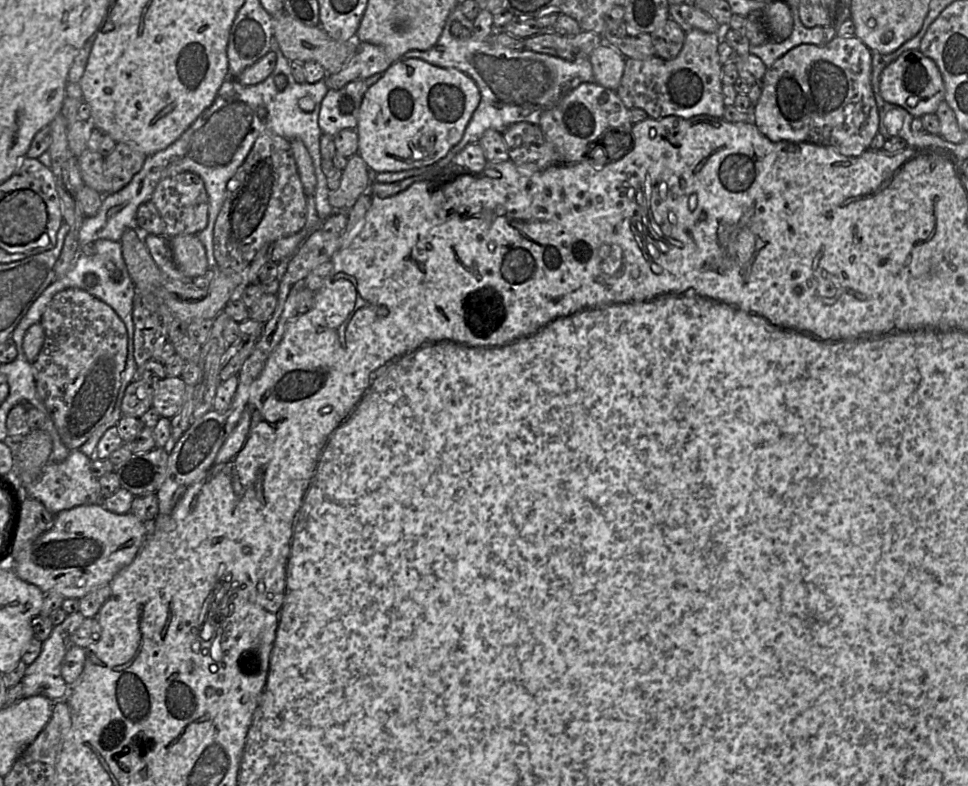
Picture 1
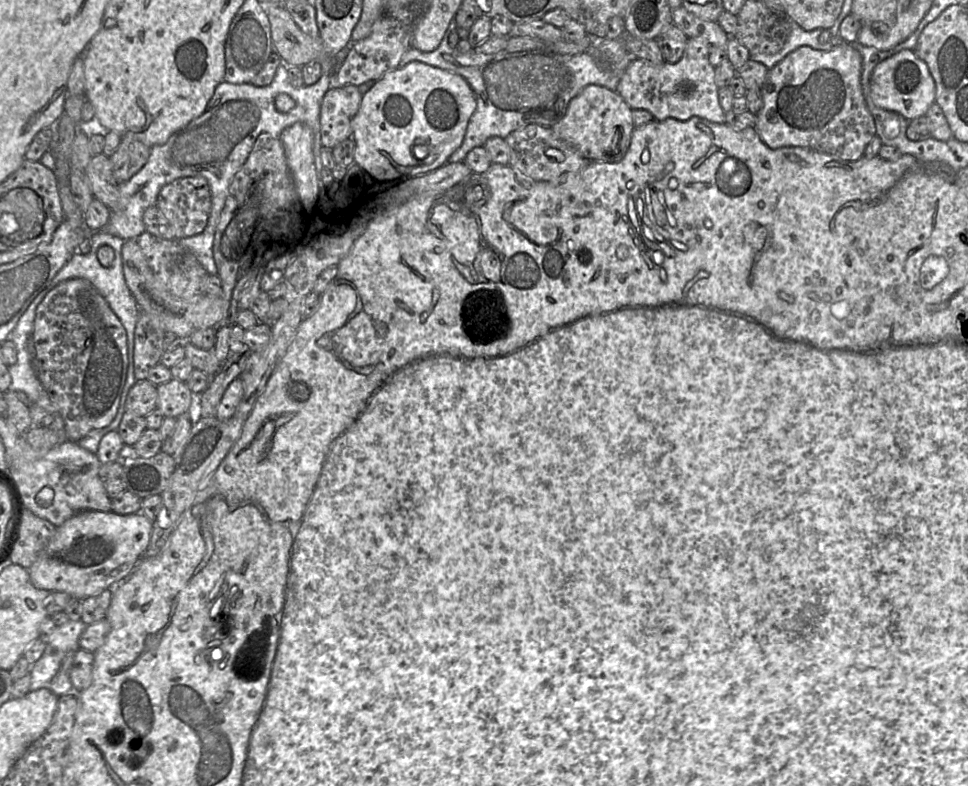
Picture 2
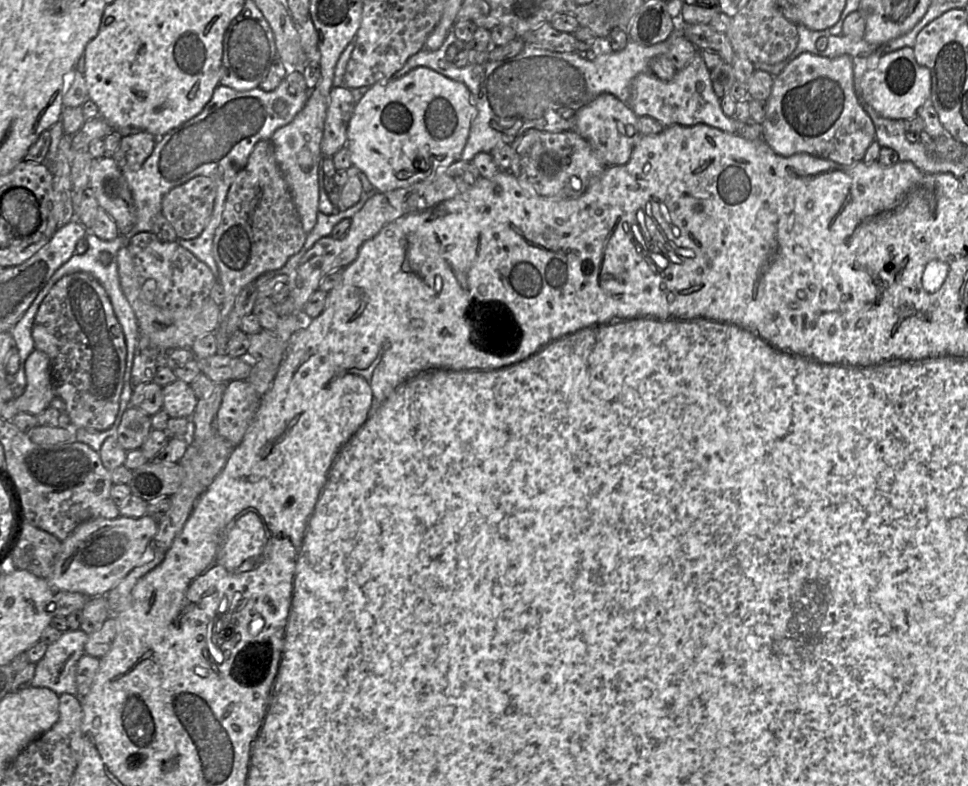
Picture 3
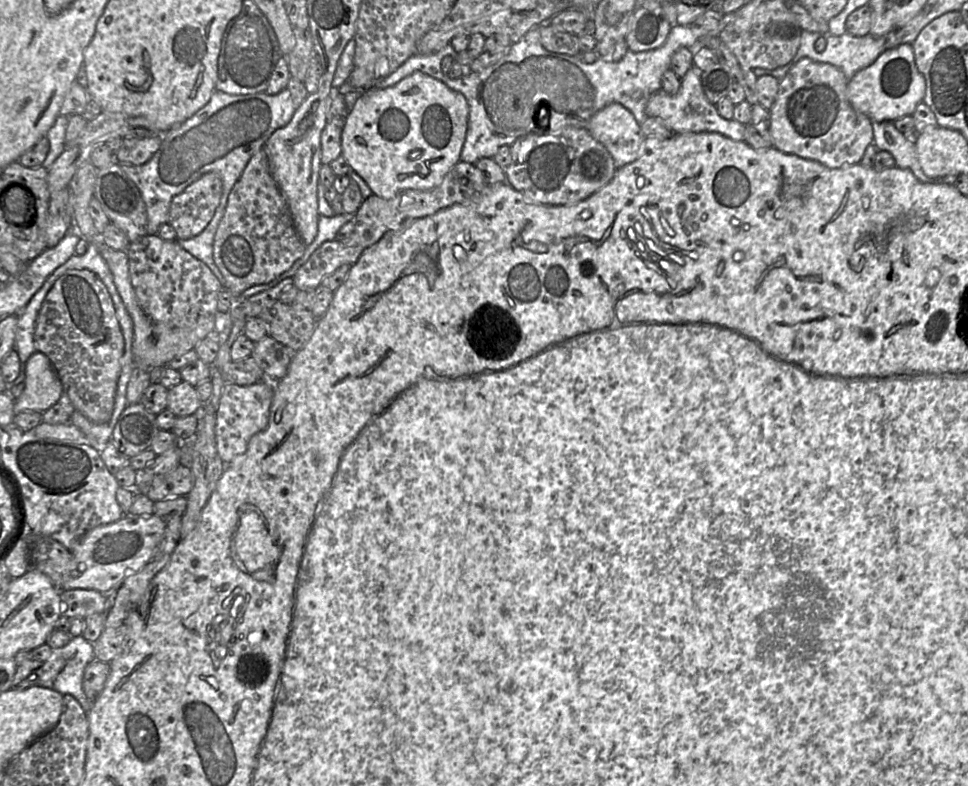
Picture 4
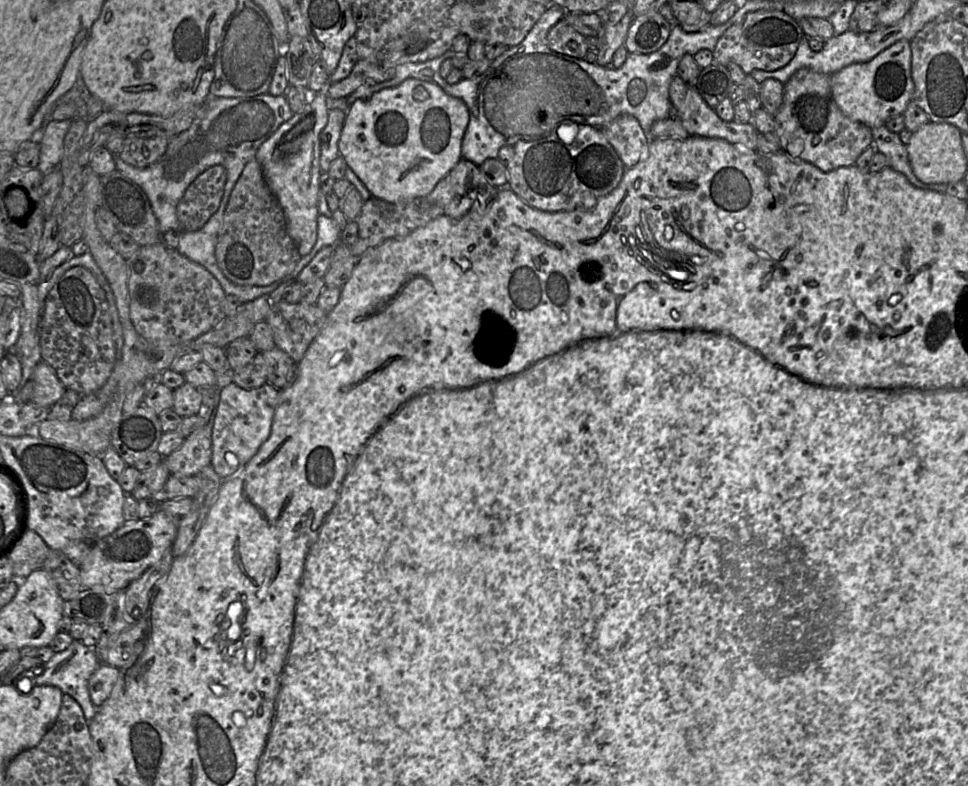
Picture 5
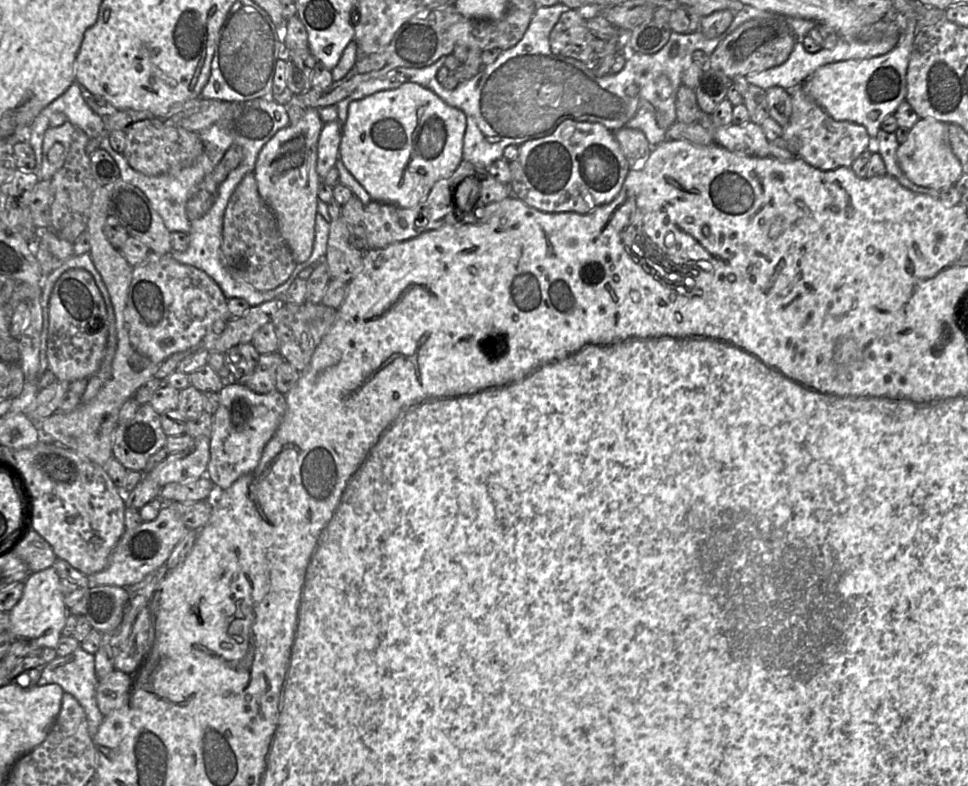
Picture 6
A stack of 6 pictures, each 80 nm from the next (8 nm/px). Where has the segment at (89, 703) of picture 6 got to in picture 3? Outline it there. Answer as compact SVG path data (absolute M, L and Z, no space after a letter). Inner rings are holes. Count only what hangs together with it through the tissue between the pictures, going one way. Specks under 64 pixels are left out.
M68 629L57 641L48 645L43 658L36 663L31 687L49 688L58 696L78 696L77 664L85 654L87 638L88 635L81 629Z

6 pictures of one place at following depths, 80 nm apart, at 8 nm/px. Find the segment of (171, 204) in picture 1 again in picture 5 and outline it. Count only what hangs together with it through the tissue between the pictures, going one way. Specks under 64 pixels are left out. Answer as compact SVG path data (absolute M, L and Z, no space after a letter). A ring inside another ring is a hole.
M215 165L200 174L177 205L181 232L200 230L218 210L227 179L226 169Z

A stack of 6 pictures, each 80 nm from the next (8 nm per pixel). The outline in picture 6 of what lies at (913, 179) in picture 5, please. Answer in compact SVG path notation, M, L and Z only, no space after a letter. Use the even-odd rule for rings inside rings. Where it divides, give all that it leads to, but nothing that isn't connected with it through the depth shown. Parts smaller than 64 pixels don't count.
M882 129L879 130L874 140L873 148L882 156L887 175L895 178L902 186L913 192L926 194L938 199L940 195L939 190L916 185L905 176L896 157L899 145L895 132L889 133Z

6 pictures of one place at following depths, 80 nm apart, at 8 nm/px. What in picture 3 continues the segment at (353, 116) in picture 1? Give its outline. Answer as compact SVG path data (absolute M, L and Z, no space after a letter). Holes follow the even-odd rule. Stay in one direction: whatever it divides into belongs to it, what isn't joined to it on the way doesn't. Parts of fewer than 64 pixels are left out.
M339 86L331 89L324 125L321 150L324 157L333 157L347 146L348 127L357 102L351 89Z

